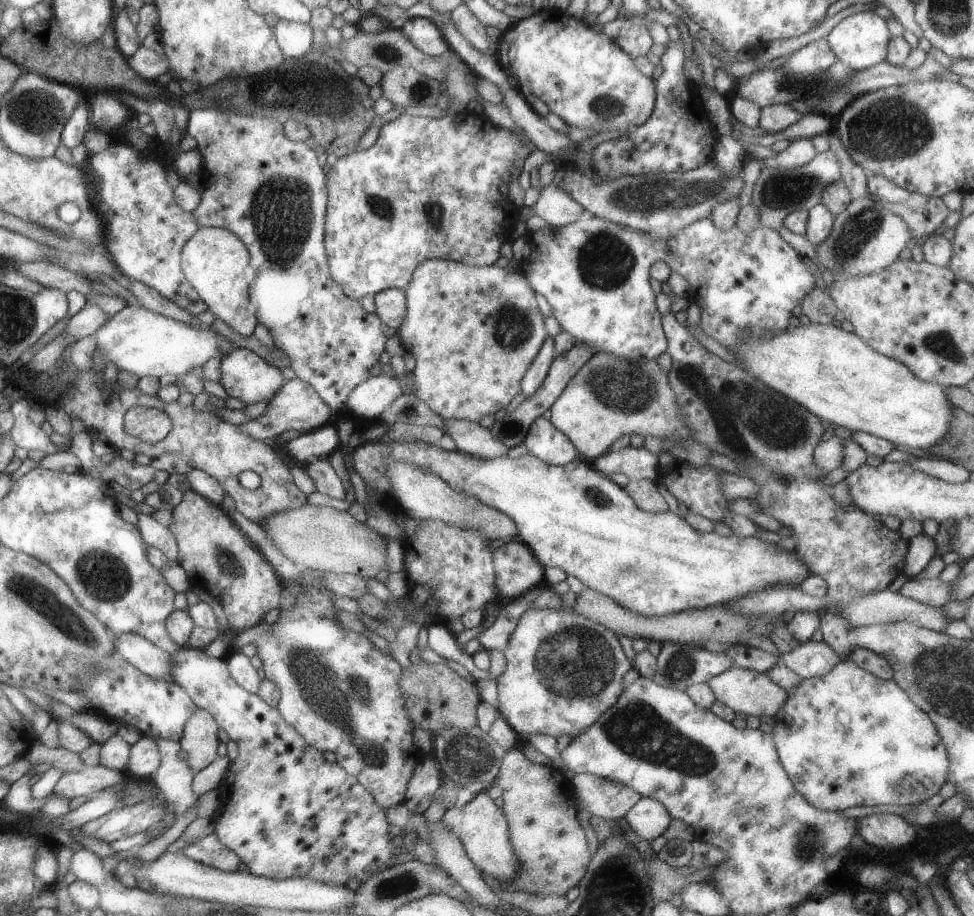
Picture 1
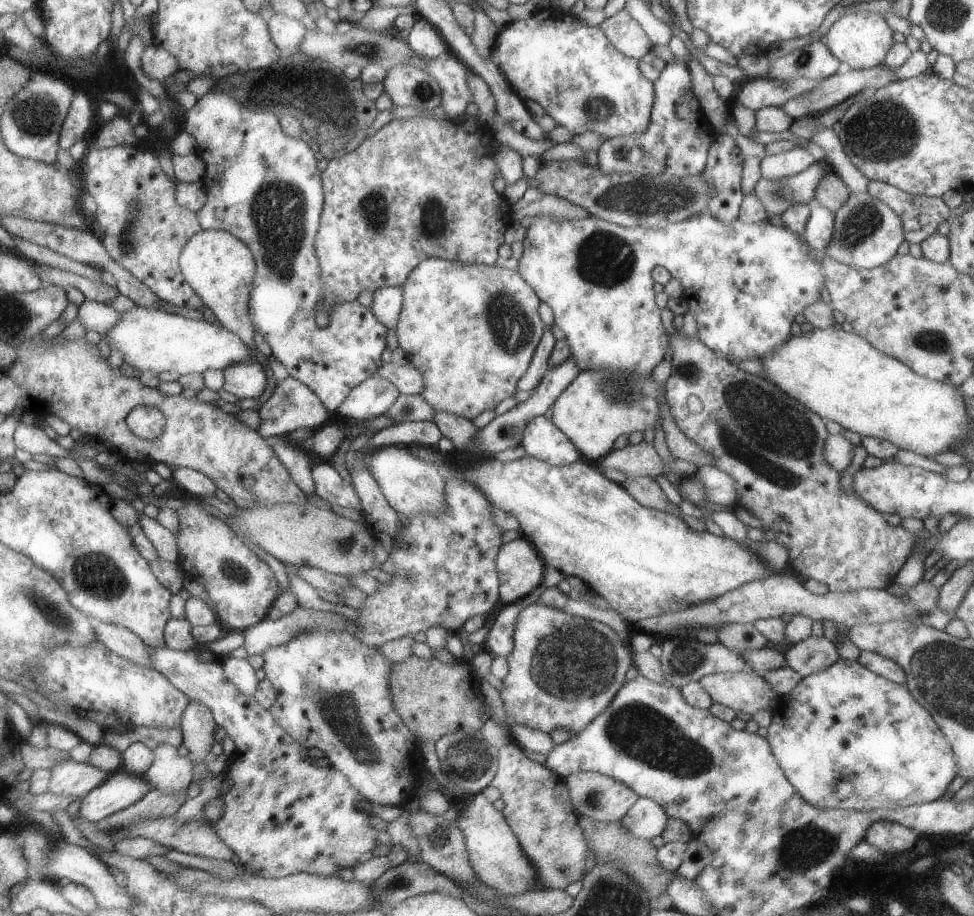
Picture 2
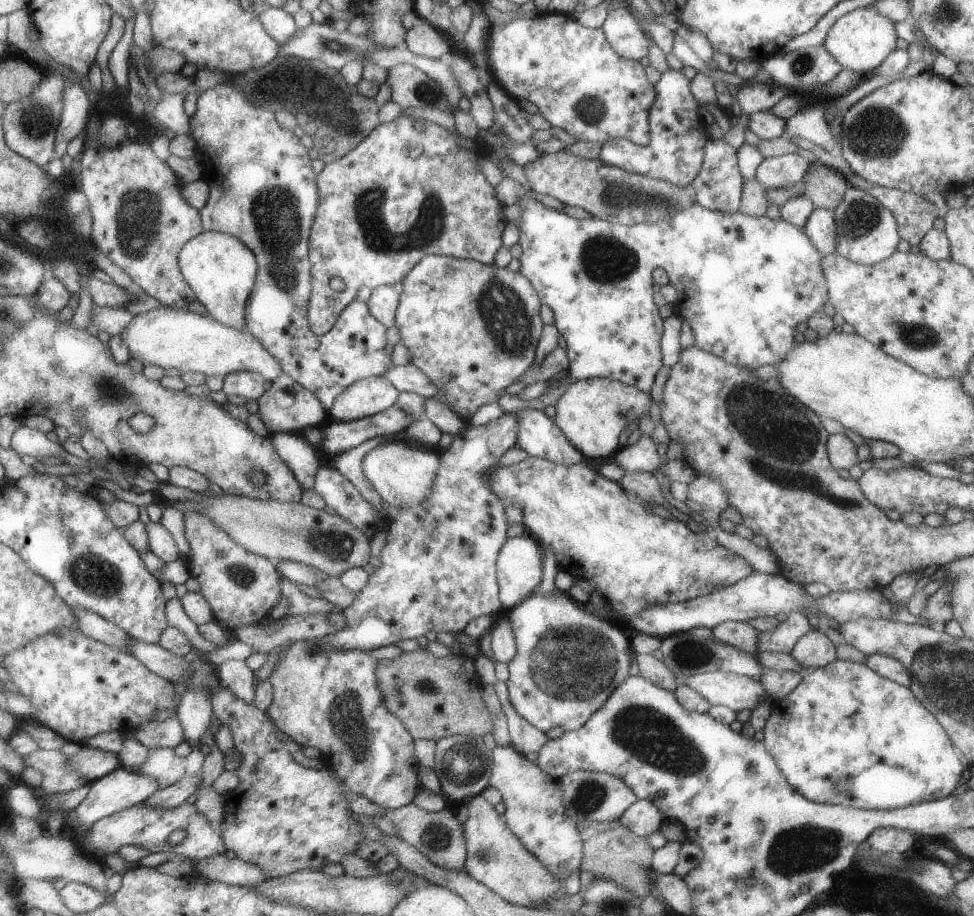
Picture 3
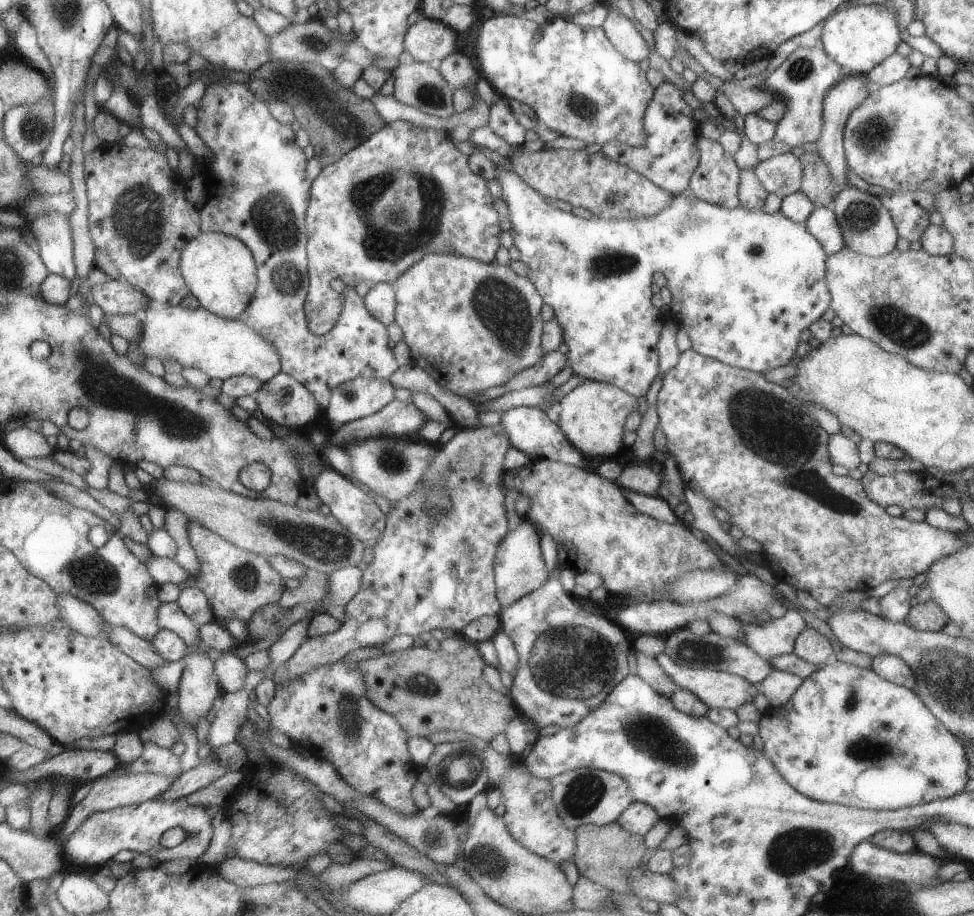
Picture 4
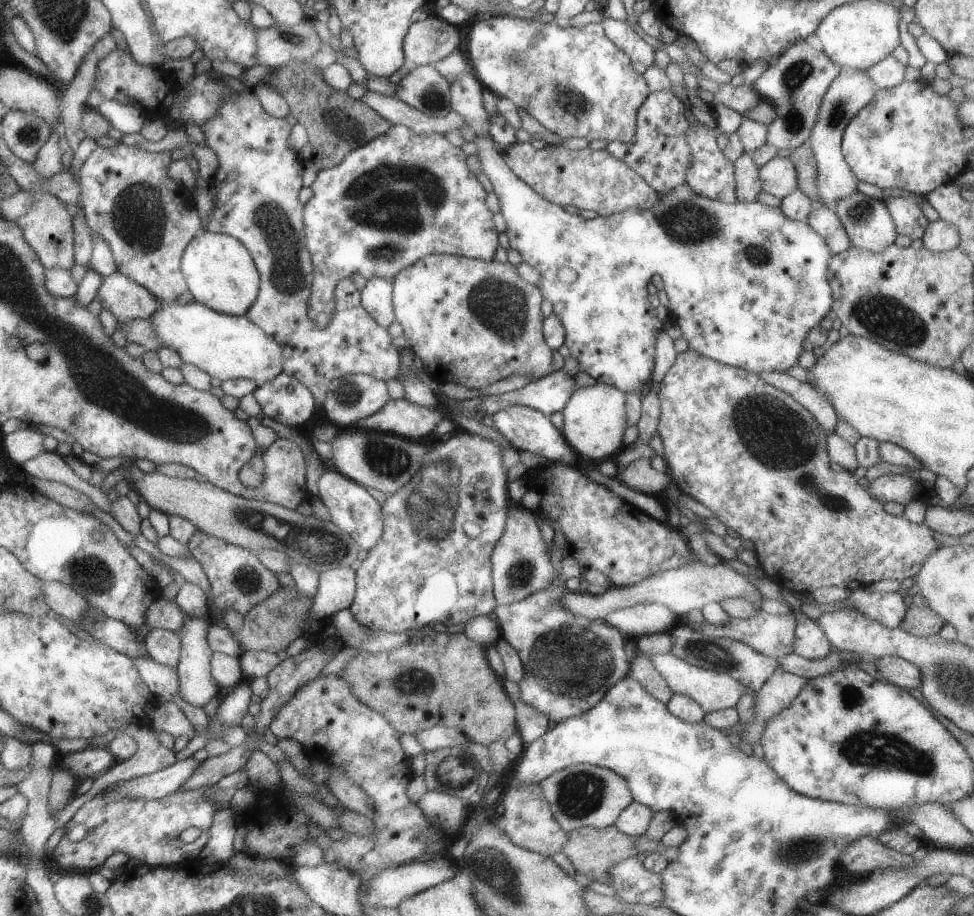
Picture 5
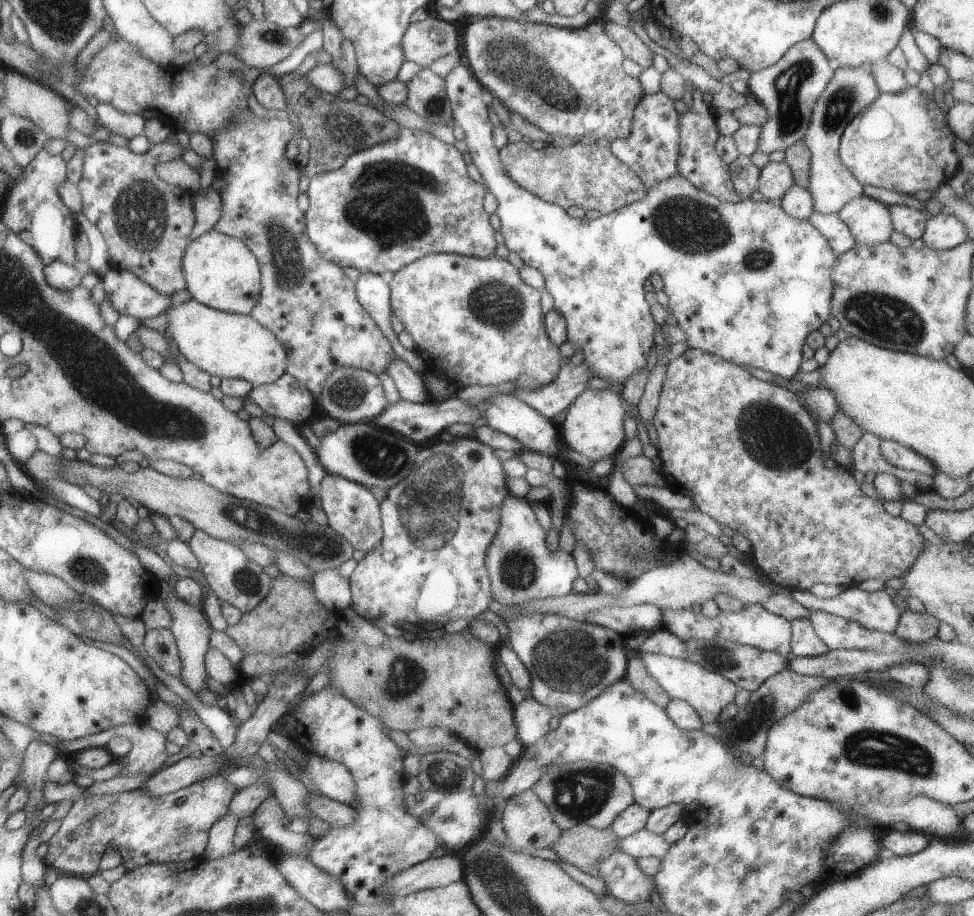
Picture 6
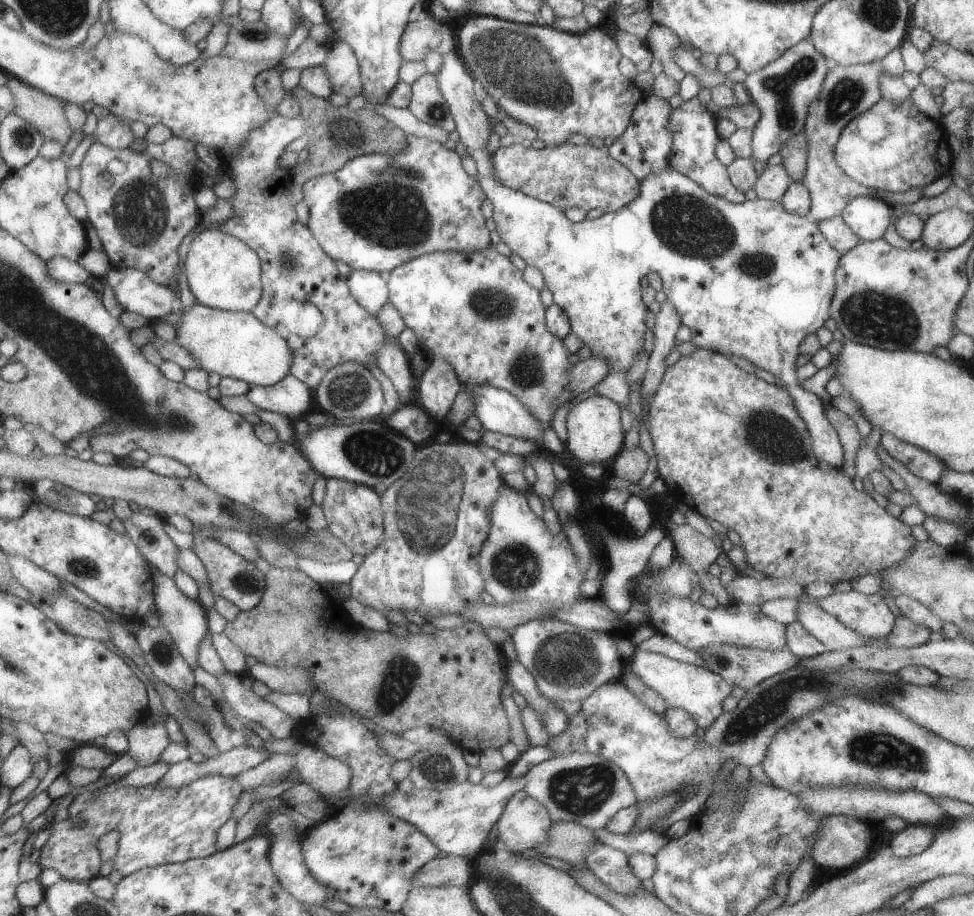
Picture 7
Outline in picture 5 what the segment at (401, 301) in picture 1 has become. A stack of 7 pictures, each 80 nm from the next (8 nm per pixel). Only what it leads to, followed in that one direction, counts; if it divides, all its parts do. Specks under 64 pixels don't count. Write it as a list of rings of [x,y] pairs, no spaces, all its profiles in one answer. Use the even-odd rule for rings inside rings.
[[[368,279],[361,291],[361,303],[380,326],[388,328],[395,321],[393,284],[386,279]]]

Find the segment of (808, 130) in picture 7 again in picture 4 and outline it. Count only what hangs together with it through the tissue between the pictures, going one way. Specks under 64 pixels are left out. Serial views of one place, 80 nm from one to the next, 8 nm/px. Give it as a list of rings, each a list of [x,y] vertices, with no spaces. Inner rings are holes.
[[[850,74],[842,76],[841,79],[828,91],[824,97],[823,104],[823,119],[824,126],[819,140],[816,142],[819,149],[819,155],[824,159],[828,165],[829,173],[833,181],[841,186],[841,190],[848,188],[850,183],[846,177],[846,170],[848,169],[847,160],[845,157],[845,150],[843,147],[843,132],[849,114],[870,94],[871,88],[866,84],[866,77],[858,74]]]

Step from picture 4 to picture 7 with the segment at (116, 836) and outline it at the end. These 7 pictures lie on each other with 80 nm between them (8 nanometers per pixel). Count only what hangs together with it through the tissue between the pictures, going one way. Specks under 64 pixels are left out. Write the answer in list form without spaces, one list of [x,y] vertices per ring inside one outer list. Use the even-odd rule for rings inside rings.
[[[214,775],[196,779],[179,789],[163,789],[156,785],[138,788],[105,785],[95,791],[86,791],[74,797],[68,818],[52,825],[54,832],[40,849],[38,862],[43,869],[54,869],[65,879],[88,882],[100,875],[100,865],[104,863],[96,845],[98,839],[111,830],[118,830],[121,837],[119,851],[110,862],[124,877],[143,868],[207,857],[217,851],[217,830],[232,817],[232,809],[243,789],[234,777]]]

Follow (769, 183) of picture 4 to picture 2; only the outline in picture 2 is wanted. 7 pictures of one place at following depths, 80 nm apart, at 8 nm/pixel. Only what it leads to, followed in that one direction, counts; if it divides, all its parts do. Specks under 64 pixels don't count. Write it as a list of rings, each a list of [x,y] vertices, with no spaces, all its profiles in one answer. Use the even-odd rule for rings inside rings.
[[[795,146],[792,150],[761,158],[761,176],[769,179],[784,178],[798,174],[808,168],[816,157],[805,146]]]

